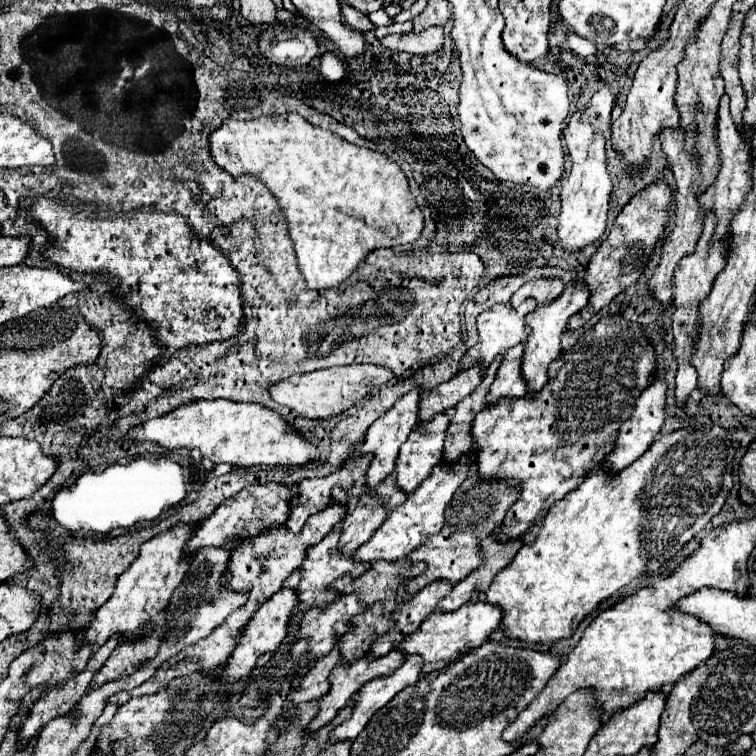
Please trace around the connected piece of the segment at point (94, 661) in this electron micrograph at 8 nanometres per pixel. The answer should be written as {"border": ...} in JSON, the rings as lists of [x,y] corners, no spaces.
{"border":[[[113,636],[111,640],[107,640],[107,644],[103,644],[103,648],[99,648],[91,656],[87,668],[79,676],[75,676],[75,680],[71,680],[67,688],[59,688],[59,692],[47,692],[47,696],[41,696],[31,706],[31,712],[19,730],[19,748],[25,748],[29,740],[35,738],[49,720],[65,716],[81,700],[81,696],[85,696],[91,678],[105,664],[105,660],[111,656],[111,652],[117,646],[119,646],[119,636]]]}

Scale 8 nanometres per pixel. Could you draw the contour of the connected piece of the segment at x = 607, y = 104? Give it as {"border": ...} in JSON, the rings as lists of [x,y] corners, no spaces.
{"border":[[[609,86],[599,88],[599,92],[591,98],[587,108],[583,108],[581,114],[573,114],[569,118],[567,128],[563,130],[573,166],[571,166],[567,184],[561,188],[561,214],[559,214],[559,226],[557,226],[557,244],[565,252],[571,252],[571,254],[597,242],[605,232],[611,178],[607,172],[603,132],[611,126],[613,100],[615,96],[609,90]]]}

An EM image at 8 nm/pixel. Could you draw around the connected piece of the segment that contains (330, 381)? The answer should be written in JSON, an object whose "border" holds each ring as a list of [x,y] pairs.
{"border":[[[351,364],[351,366],[335,366],[325,370],[315,370],[309,374],[295,374],[281,384],[271,386],[271,398],[293,412],[307,418],[327,418],[331,414],[343,414],[359,400],[363,400],[373,388],[387,384],[395,374],[379,364]]]}

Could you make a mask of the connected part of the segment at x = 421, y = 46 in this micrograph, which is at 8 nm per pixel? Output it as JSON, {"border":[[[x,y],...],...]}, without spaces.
{"border":[[[431,26],[421,32],[409,32],[409,34],[391,34],[381,40],[387,48],[393,50],[405,50],[409,54],[429,54],[443,46],[443,28]]]}

